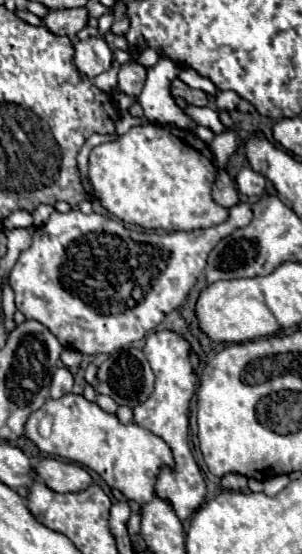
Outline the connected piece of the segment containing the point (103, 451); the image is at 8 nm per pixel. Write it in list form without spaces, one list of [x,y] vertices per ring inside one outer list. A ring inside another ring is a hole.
[[[75,393],[61,399],[47,399],[45,407],[29,417],[25,435],[45,453],[77,461],[97,471],[109,487],[119,489],[129,501],[139,505],[155,499],[155,481],[161,467],[175,467],[173,453],[161,437],[149,433],[149,429],[137,425],[135,421],[123,425],[117,415],[105,413],[97,403],[91,403],[83,395]],[[45,419],[51,419],[49,437],[43,437],[39,431],[41,421]]]

